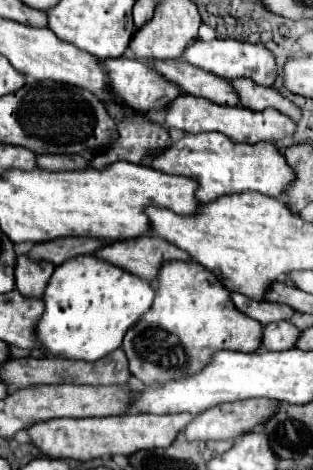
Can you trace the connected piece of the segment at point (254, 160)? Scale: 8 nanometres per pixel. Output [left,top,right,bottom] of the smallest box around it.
[151,133,297,203]

